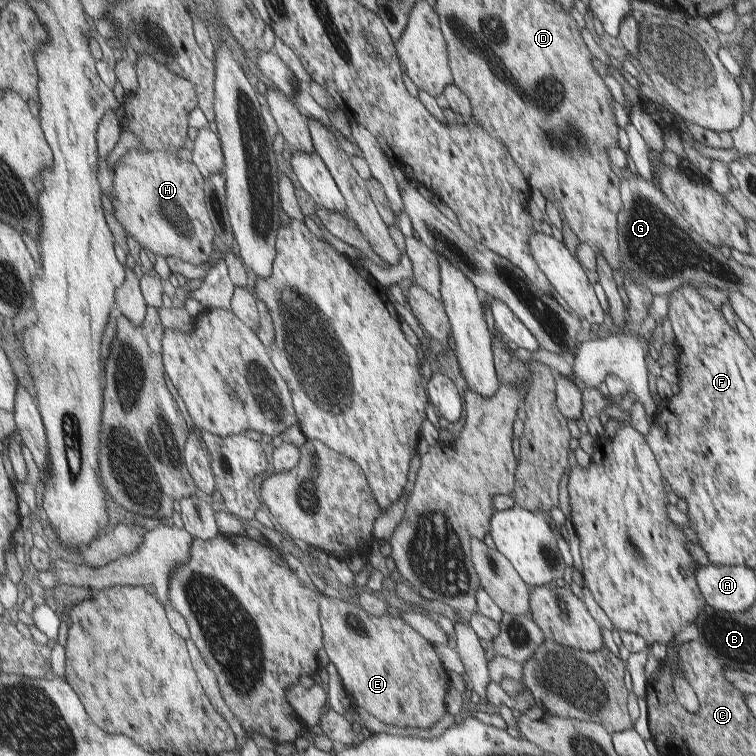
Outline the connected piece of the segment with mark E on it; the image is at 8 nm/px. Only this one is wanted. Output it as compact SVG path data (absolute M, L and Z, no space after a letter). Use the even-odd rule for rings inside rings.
M321 595L322 649L333 663L341 685L354 707L363 708L383 724L431 728L445 712L443 694L447 674L431 644L401 617L369 615L351 601Z

